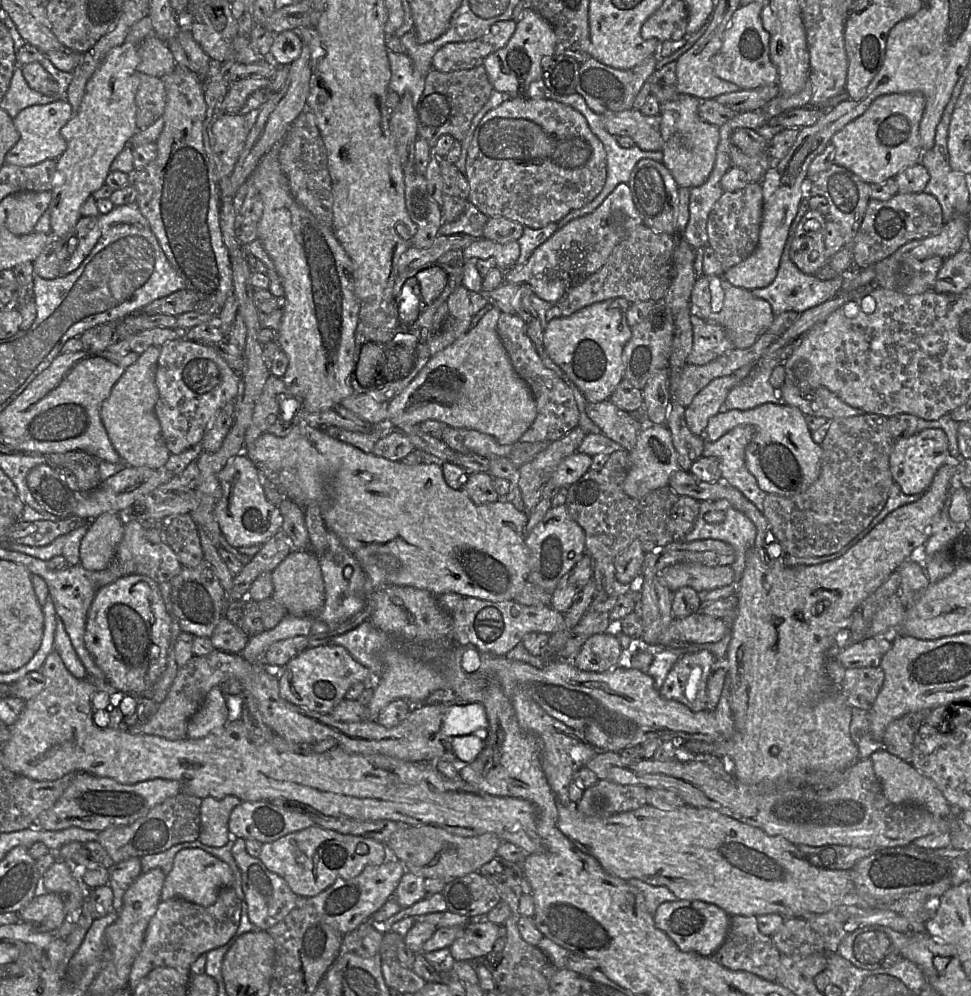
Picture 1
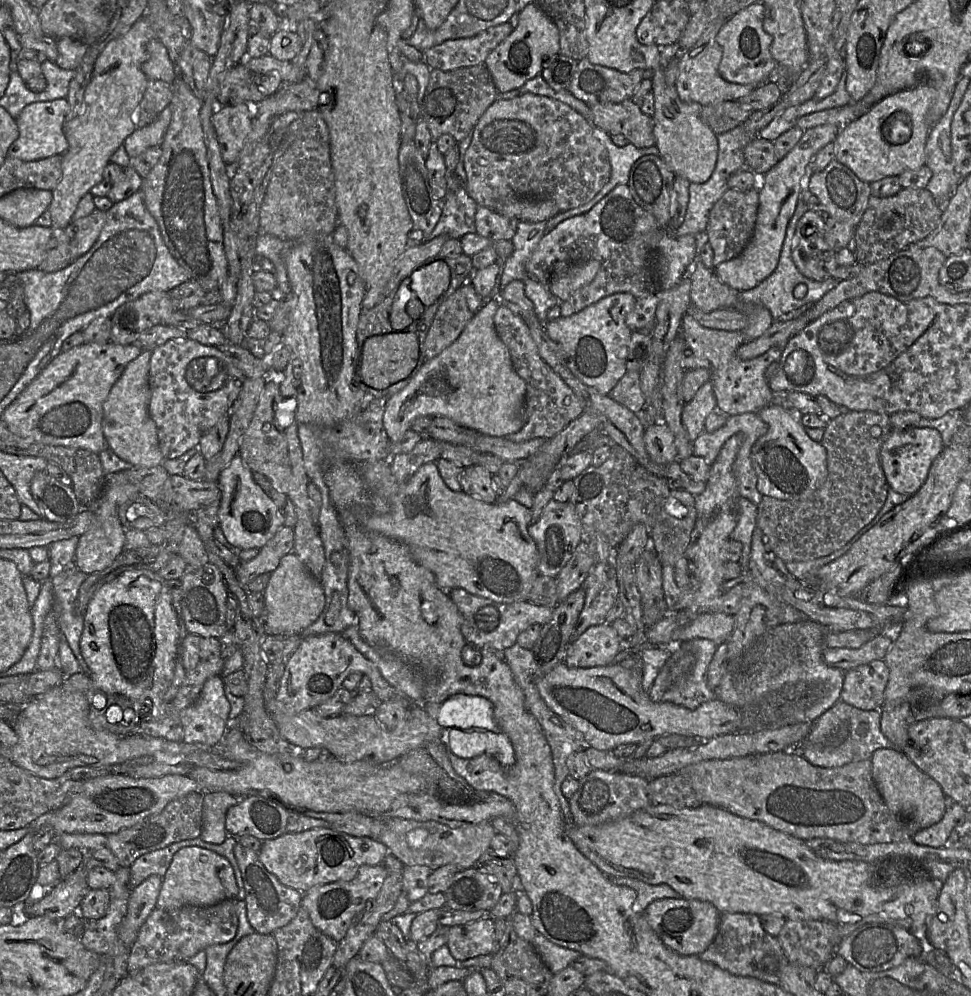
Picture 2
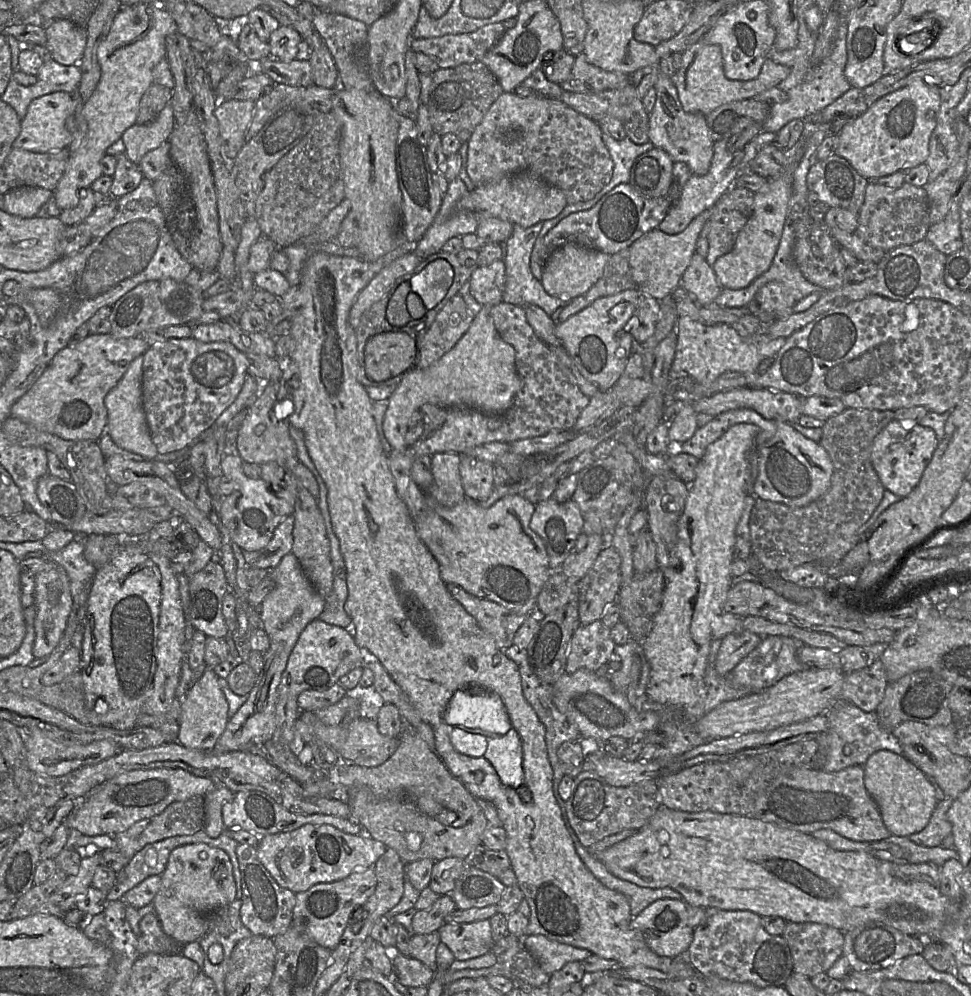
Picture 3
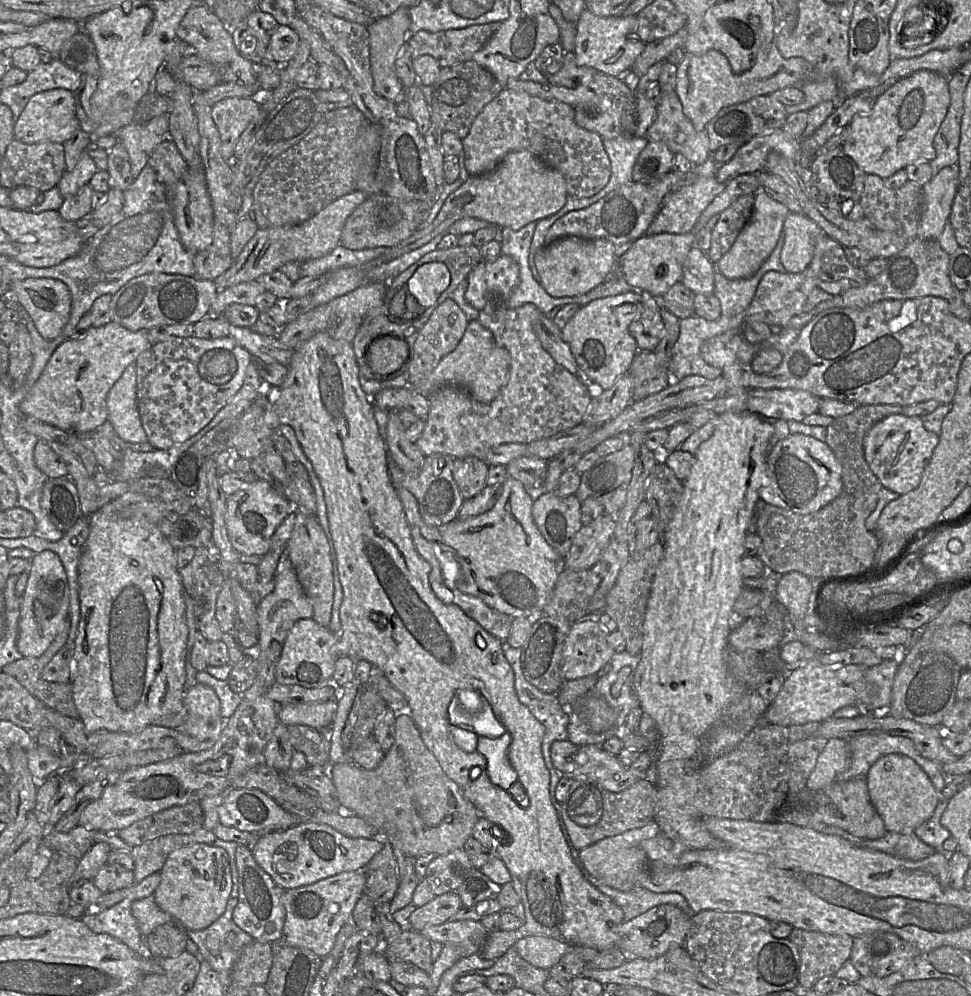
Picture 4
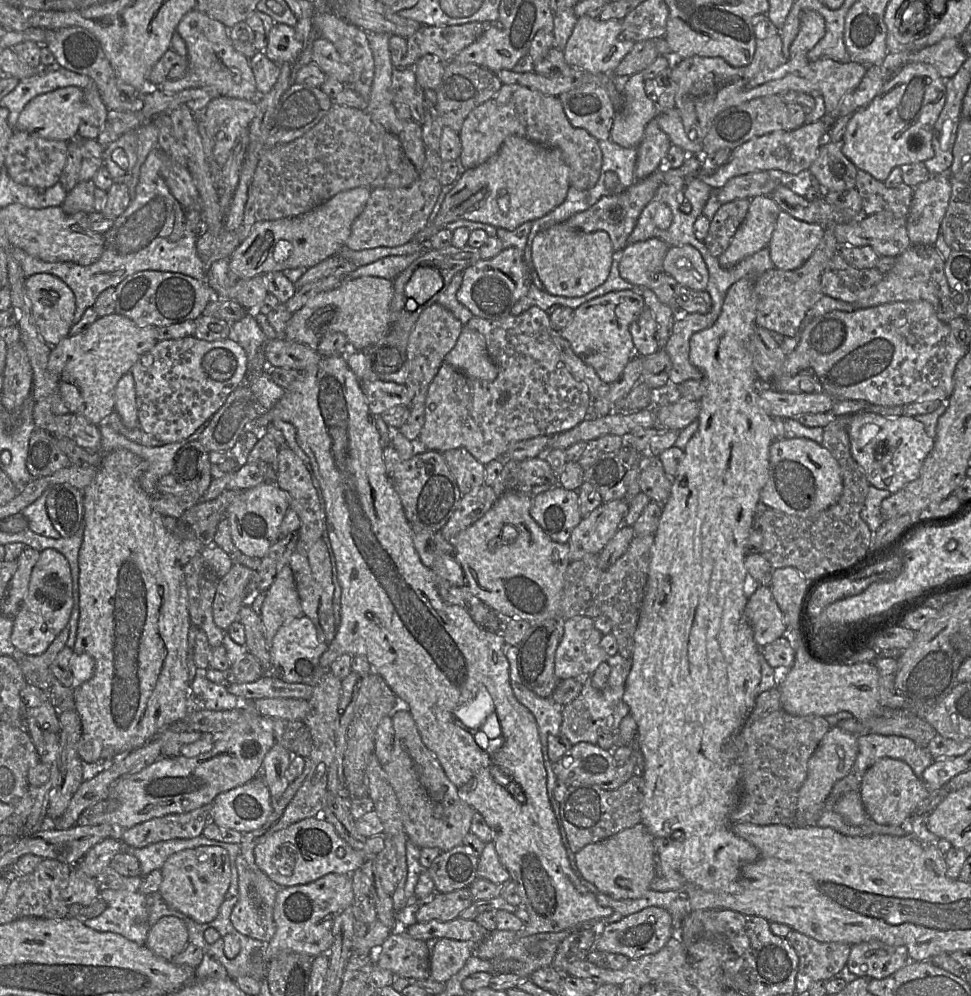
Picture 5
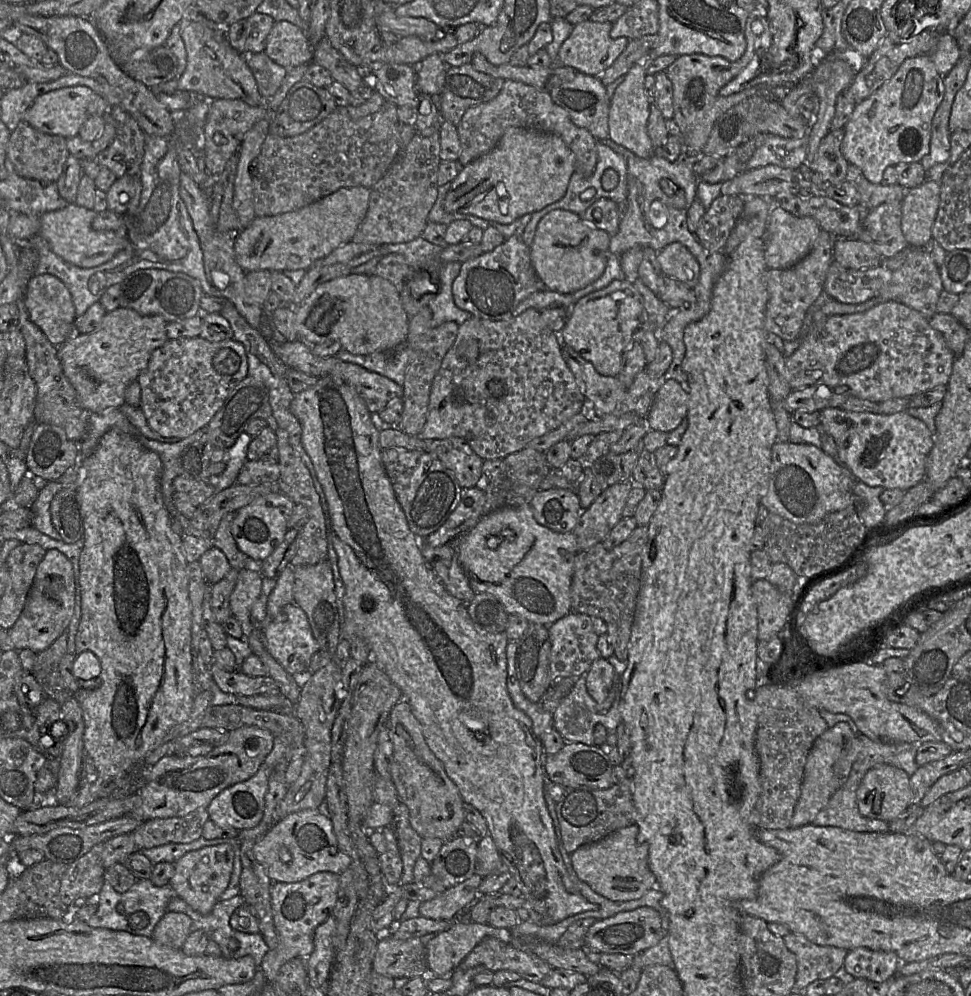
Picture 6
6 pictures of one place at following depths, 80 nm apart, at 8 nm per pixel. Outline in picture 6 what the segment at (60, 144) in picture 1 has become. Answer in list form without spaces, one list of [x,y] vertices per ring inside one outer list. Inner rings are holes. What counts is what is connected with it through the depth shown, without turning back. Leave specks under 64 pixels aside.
[[[73,86],[39,95],[24,113],[22,121],[42,133],[68,139],[78,135],[90,116],[105,115],[108,109],[109,106],[102,96],[86,86]]]

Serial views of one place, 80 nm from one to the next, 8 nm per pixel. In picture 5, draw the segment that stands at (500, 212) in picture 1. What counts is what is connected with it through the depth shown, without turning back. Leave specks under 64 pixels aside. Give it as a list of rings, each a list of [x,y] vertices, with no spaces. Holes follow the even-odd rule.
[[[503,84],[497,94],[469,113],[458,135],[461,143],[458,160],[464,169],[477,167],[487,161],[507,137],[519,136],[560,149],[569,167],[570,186],[578,190],[593,188],[601,174],[603,155],[598,140],[585,129],[571,125],[558,97],[525,86]]]

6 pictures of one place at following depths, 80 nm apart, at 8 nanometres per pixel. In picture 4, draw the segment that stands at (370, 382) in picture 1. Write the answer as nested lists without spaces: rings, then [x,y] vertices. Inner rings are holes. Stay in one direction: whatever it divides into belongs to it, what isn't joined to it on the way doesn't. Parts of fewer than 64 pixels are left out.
[[[383,337],[374,341],[368,349],[371,370],[384,376],[399,370],[409,359],[408,344],[396,337]]]

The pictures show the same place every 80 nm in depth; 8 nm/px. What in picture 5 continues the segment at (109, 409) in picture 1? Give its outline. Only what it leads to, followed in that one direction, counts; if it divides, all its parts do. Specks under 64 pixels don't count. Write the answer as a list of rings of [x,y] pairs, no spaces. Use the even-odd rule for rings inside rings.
[[[131,370],[130,372],[124,374],[116,385],[114,410],[119,415],[126,428],[133,429],[140,427],[138,420],[137,404],[136,404],[135,381],[131,373]]]

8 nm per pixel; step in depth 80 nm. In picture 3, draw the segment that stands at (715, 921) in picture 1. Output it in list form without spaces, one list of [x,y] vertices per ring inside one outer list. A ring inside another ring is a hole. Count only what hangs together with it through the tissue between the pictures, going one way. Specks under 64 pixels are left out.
[[[663,898],[654,901],[632,918],[632,927],[639,930],[649,948],[660,956],[685,957],[695,929],[704,922],[706,908],[696,907],[684,900]]]

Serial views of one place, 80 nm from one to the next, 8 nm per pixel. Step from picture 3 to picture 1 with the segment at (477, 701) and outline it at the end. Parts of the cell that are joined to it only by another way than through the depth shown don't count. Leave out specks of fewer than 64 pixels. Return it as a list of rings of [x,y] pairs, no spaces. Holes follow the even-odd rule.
[[[451,703],[445,712],[443,725],[444,732],[451,737],[475,733],[485,741],[489,722],[481,703]]]

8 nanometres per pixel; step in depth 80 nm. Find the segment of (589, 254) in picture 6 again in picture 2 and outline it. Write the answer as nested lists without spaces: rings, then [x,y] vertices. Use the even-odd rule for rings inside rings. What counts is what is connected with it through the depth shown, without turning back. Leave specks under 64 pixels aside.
[[[589,260],[583,264],[557,263],[549,291],[561,301],[567,300],[576,290],[588,285],[601,267],[601,261]]]

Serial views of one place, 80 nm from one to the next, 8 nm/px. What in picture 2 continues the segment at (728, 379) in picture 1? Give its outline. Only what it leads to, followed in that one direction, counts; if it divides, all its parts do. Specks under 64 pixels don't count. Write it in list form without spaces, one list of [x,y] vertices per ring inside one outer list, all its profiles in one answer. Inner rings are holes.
[[[710,381],[699,388],[690,402],[685,403],[682,410],[682,423],[693,442],[705,431],[707,416],[717,409],[713,385]]]

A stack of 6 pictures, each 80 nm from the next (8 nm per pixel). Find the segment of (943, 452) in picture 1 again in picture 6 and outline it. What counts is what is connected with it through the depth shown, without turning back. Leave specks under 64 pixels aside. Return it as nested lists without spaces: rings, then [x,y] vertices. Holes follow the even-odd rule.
[[[826,408],[820,413],[819,428],[835,441],[839,460],[855,478],[870,487],[908,491],[926,477],[927,459],[934,436],[926,424],[907,411],[889,415]]]

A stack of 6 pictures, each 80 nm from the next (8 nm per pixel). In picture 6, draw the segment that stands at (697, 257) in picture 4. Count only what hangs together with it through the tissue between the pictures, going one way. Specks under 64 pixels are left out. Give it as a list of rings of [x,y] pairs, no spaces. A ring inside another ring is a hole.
[[[672,243],[657,252],[657,261],[666,276],[694,288],[699,282],[700,266],[693,254],[681,243]]]

